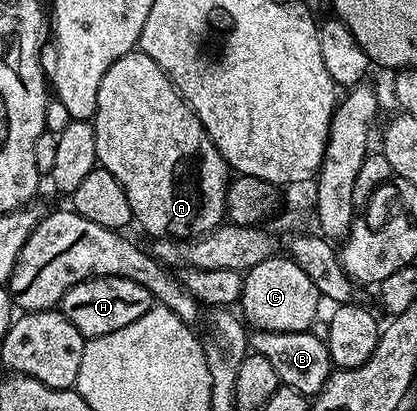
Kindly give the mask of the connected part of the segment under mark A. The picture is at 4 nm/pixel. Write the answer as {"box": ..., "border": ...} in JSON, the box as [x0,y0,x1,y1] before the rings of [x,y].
{"box":[93,51,229,239],"border":[[[132,51],[117,59],[97,91],[97,111],[93,118],[97,135],[98,164],[108,169],[125,187],[134,224],[140,225],[151,239],[194,239],[211,233],[224,224],[227,215],[227,186],[229,166],[217,151],[213,139],[205,131],[201,119],[187,105],[186,99],[175,90],[175,85],[141,51]]]}

